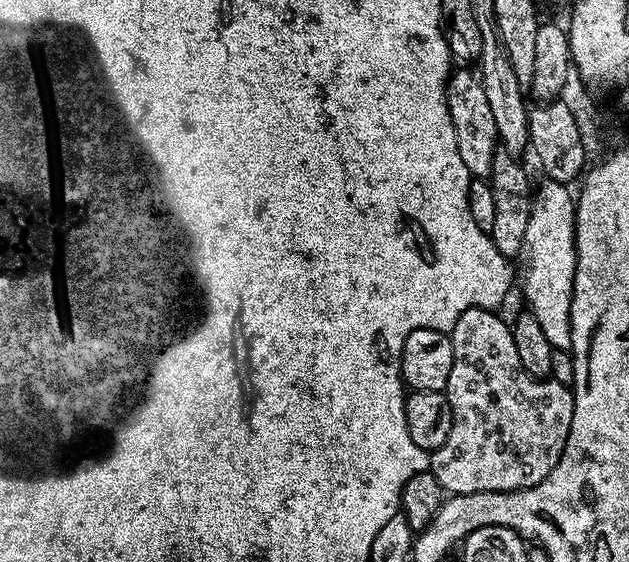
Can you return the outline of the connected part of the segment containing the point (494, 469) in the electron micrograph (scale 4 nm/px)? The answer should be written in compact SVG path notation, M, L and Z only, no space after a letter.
M467 309L450 330L454 347L454 367L450 367L448 402L452 412L450 435L442 447L431 450L430 471L445 494L474 491L514 491L534 487L554 471L574 419L573 390L551 379L532 377L518 363L513 326L490 309Z

